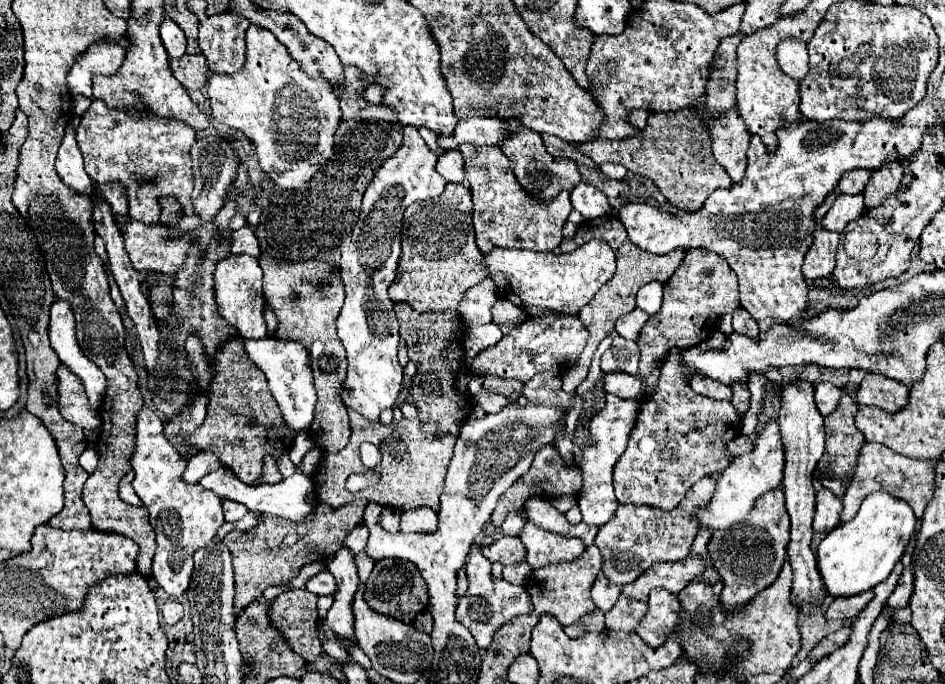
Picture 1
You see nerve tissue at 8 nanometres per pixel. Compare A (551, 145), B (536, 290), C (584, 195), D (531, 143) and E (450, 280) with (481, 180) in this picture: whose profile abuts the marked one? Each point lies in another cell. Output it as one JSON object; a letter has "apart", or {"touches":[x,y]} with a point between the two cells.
{"A":"apart","B":{"touches":[518,248]},"C":{"touches":[570,201]},"D":{"touches":[521,185]},"E":{"touches":[472,217]}}

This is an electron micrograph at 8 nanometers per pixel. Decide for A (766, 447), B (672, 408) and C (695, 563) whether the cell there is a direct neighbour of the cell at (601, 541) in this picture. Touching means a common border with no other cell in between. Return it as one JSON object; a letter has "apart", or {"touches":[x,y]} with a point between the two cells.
{"A":{"touches":[706,505]},"B":{"touches":[664,509]},"C":{"touches":[660,561]}}

